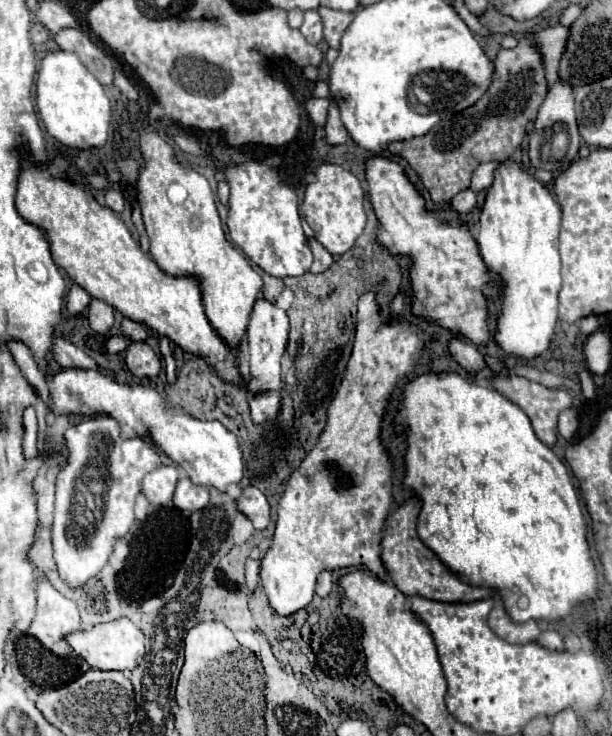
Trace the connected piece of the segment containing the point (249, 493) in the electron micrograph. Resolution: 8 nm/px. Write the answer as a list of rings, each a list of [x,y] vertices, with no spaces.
[[[246,486],[242,490],[242,496],[236,500],[238,510],[254,524],[256,530],[264,530],[270,522],[270,506],[266,496],[254,488],[254,486]]]

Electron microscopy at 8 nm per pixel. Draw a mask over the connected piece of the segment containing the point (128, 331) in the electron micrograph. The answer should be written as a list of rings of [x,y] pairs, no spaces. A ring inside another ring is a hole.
[[[128,318],[122,320],[122,332],[130,340],[146,340],[148,338],[148,328],[144,324],[138,324],[138,322],[128,320]]]

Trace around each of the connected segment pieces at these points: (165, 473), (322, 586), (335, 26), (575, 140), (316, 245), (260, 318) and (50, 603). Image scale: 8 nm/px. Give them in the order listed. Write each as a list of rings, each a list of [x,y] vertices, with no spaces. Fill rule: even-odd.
[[[162,466],[158,470],[152,470],[146,474],[142,484],[142,494],[158,506],[168,506],[172,502],[172,494],[178,482],[178,470],[176,466]]]
[[[322,572],[320,576],[318,576],[318,584],[316,584],[316,594],[318,596],[328,596],[330,594],[330,590],[332,590],[332,584],[334,584],[334,580],[332,580],[332,572]]]
[[[320,6],[318,14],[320,14],[322,24],[324,24],[324,40],[328,42],[330,48],[340,50],[342,34],[350,26],[354,14],[352,12],[338,12],[338,10],[332,10],[332,8],[326,8],[326,6]]]
[[[558,80],[548,90],[548,94],[546,94],[546,98],[544,98],[544,102],[538,110],[538,118],[534,122],[534,132],[530,136],[530,162],[532,162],[534,168],[560,170],[578,156],[581,142],[576,112],[574,112],[574,88],[568,82]],[[556,122],[564,122],[566,128],[568,128],[568,136],[570,136],[568,154],[562,162],[554,162],[554,164],[552,162],[542,162],[540,160],[540,146],[544,142],[544,132],[548,128],[552,128]]]
[[[310,240],[310,248],[312,248],[312,252],[314,252],[312,272],[314,272],[314,274],[320,274],[320,272],[328,270],[328,268],[332,266],[332,262],[334,262],[332,254],[330,254],[320,242],[316,242],[316,240]]]
[[[260,298],[252,310],[250,324],[248,324],[248,346],[250,346],[250,388],[260,400],[270,392],[270,388],[280,386],[280,368],[282,356],[288,346],[288,316],[282,308],[270,304],[268,300]]]
[[[48,580],[38,582],[36,596],[36,616],[28,628],[28,634],[38,638],[54,654],[68,656],[71,648],[66,644],[64,636],[80,628],[80,614],[76,604],[58,594],[58,590]]]

